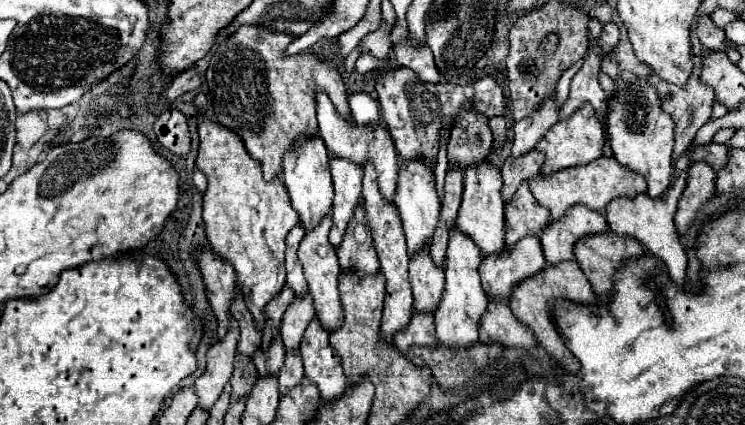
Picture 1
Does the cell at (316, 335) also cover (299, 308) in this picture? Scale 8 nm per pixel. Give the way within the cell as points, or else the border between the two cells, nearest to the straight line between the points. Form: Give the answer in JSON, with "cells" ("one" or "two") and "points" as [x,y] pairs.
{"cells":"two","points":[[299,348],[301,338],[304,336],[304,331],[306,330],[306,327],[308,327],[308,323],[315,316]]}

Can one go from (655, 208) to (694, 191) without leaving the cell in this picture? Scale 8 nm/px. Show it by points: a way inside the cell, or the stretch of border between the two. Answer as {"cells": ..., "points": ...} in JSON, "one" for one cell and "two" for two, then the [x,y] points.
{"cells":"two","points":[[681,236],[674,223],[674,215],[678,208],[678,201],[686,186],[688,169],[693,162]]}

